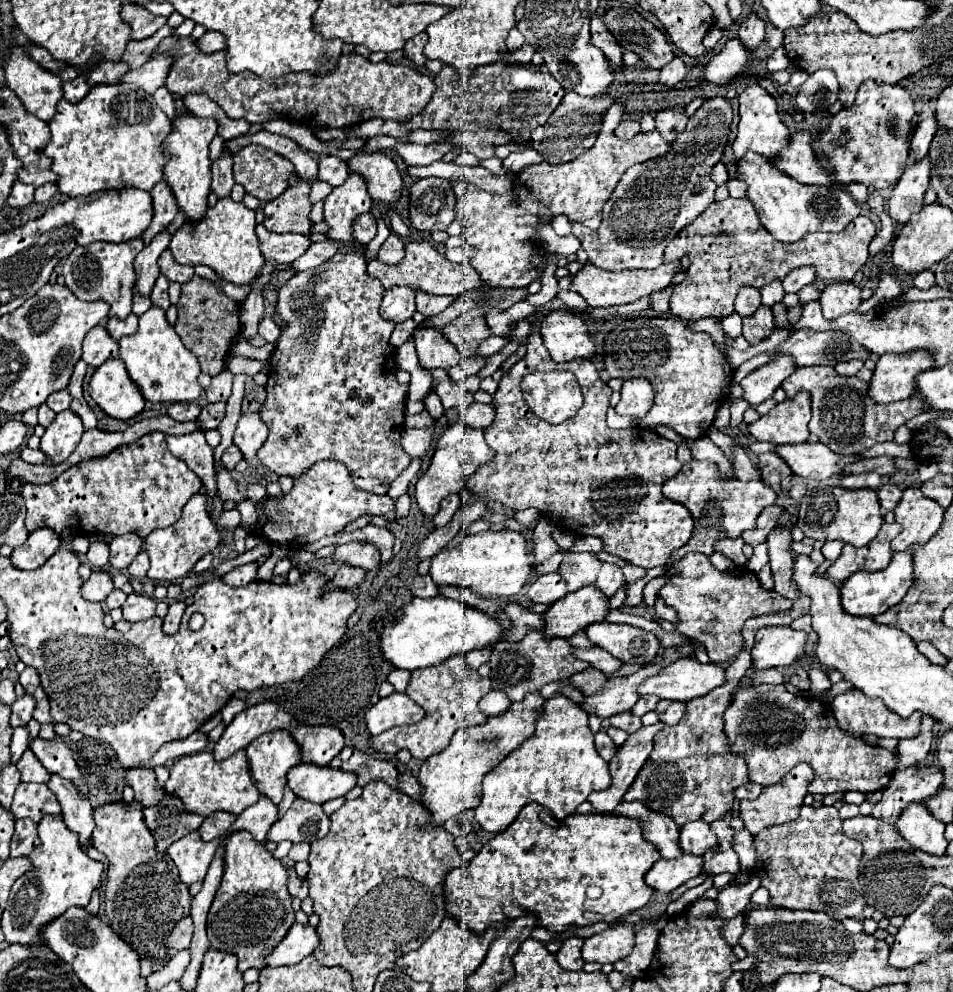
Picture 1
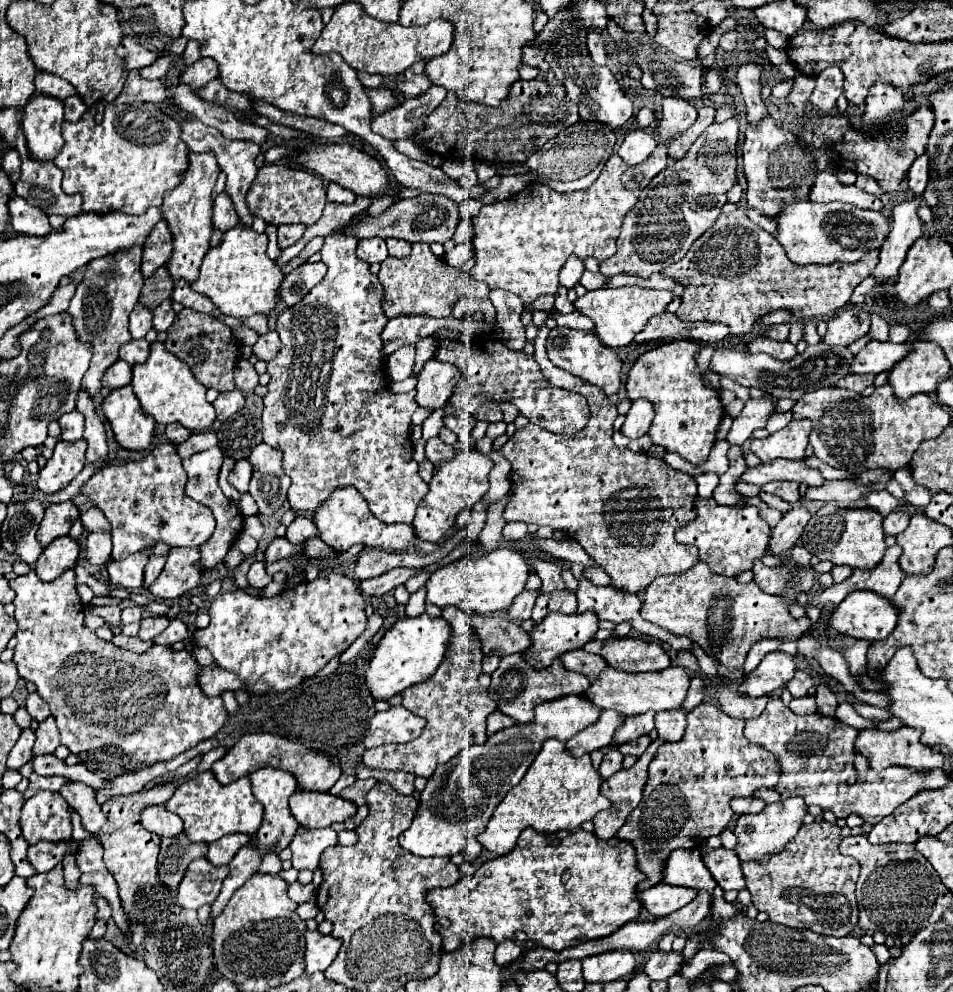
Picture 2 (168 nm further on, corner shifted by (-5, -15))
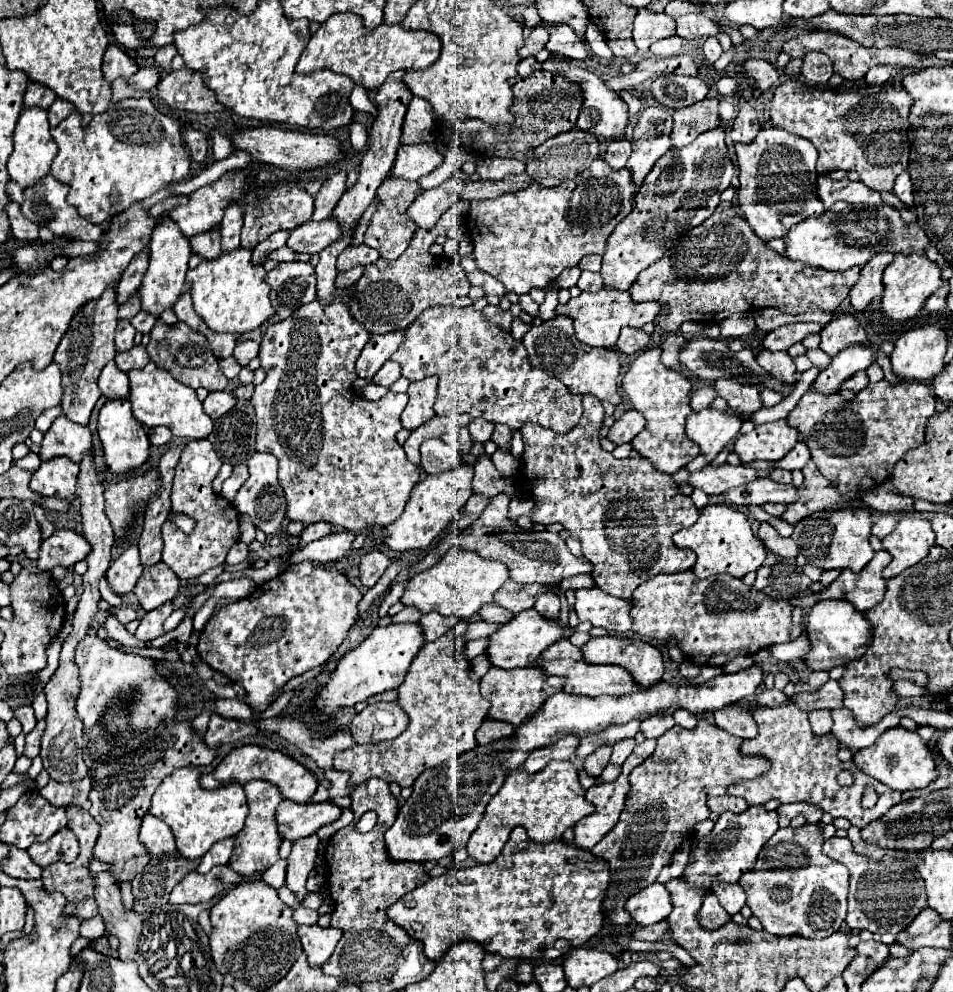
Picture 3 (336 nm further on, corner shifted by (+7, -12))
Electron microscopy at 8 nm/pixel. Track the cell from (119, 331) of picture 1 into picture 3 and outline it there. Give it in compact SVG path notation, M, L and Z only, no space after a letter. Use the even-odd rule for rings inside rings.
M135 345L125 353L117 353L115 363L123 373L129 373L131 369L143 369L149 363L149 355L143 345Z

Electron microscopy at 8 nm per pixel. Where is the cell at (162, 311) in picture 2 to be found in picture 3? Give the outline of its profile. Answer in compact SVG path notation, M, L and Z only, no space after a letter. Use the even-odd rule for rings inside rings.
M139 311L133 319L131 319L131 325L139 331L139 333L149 333L155 325L155 317L151 313L145 313L145 311Z

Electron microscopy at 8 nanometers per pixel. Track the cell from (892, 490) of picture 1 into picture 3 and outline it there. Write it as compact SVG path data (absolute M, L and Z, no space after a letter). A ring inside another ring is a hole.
M881 515L881 517L875 521L875 525L873 525L873 535L879 537L879 539L883 539L883 537L887 537L889 533L893 533L895 525L897 525L897 519L895 519L895 517L891 517L891 515Z

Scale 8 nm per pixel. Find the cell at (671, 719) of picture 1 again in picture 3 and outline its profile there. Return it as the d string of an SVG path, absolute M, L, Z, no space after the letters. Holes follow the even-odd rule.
M657 713L657 715L645 717L641 721L641 733L645 735L645 739L659 739L673 725L675 725L675 721L669 713Z

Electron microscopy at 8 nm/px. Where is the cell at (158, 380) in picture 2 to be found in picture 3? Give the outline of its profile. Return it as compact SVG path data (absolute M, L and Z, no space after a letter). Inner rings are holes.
M153 361L143 367L143 369L133 369L129 373L131 379L131 407L133 407L133 417L147 425L147 427L157 427L165 425L171 429L175 437L185 437L185 439L207 439L209 433L213 431L213 419L203 411L201 401L195 395L195 389L175 381L171 373L165 373L165 369L157 369Z

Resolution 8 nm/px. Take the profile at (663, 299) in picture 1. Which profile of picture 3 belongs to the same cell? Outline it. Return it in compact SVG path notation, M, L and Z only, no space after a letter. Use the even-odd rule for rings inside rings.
M625 327L621 331L619 341L617 341L617 349L621 353L625 353L625 355L633 355L637 351L645 351L649 341L651 341L651 337L645 335L641 329L629 329L629 327Z

